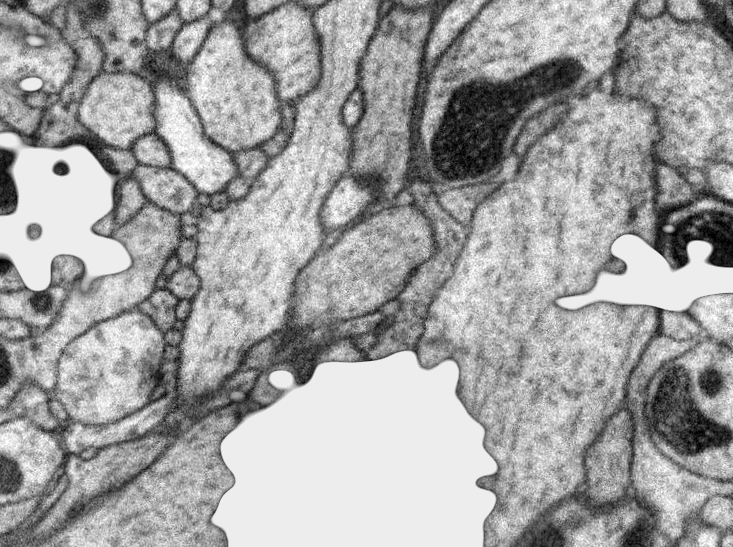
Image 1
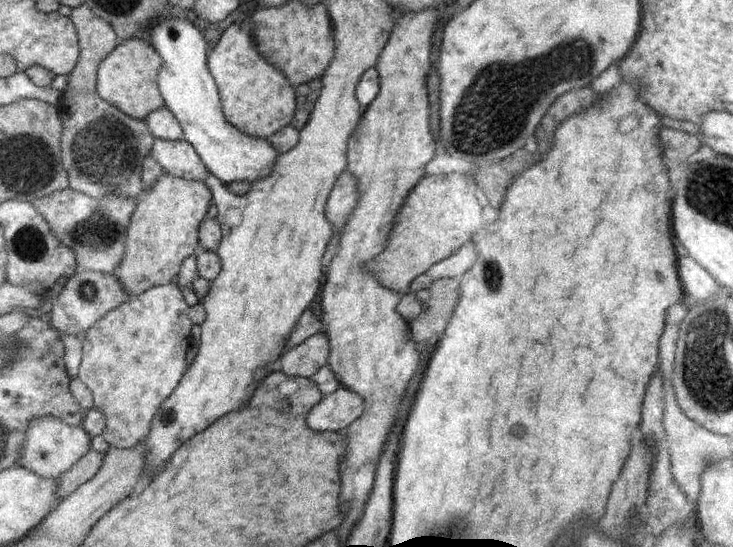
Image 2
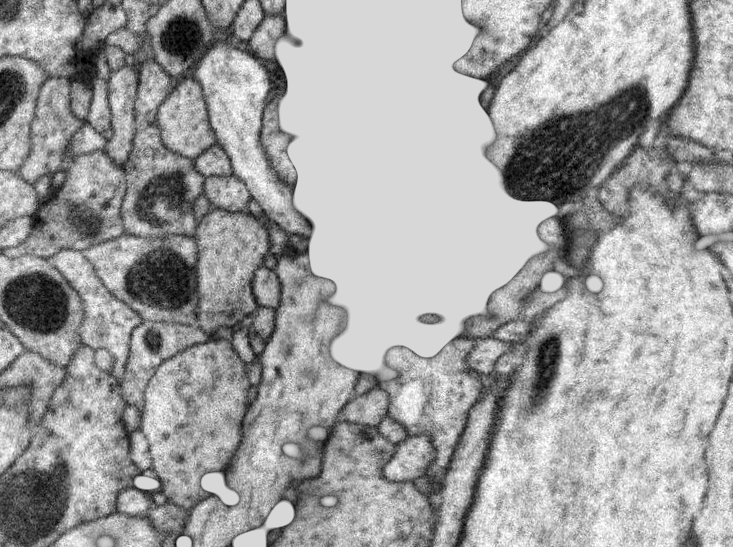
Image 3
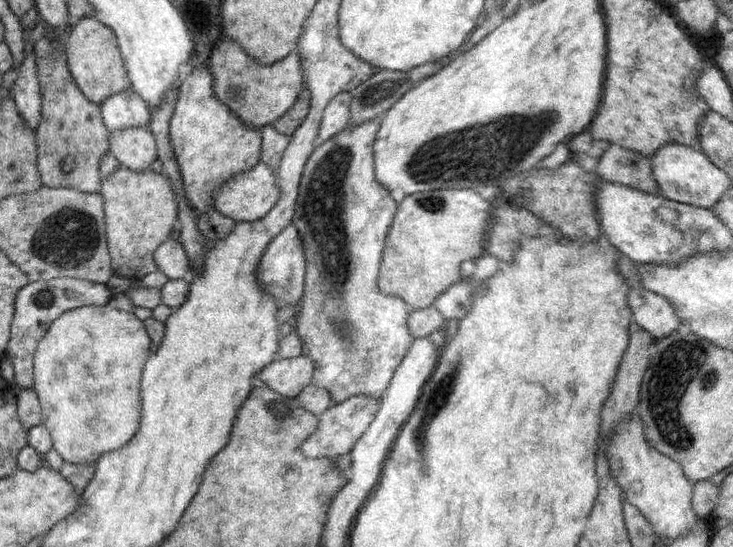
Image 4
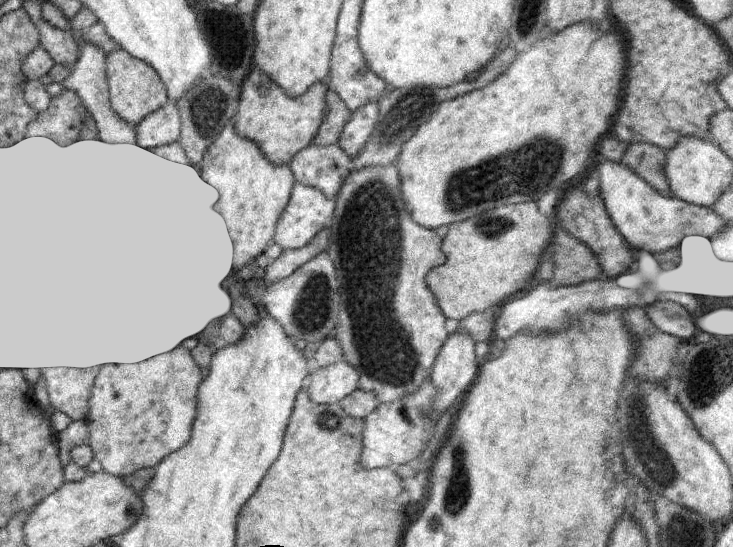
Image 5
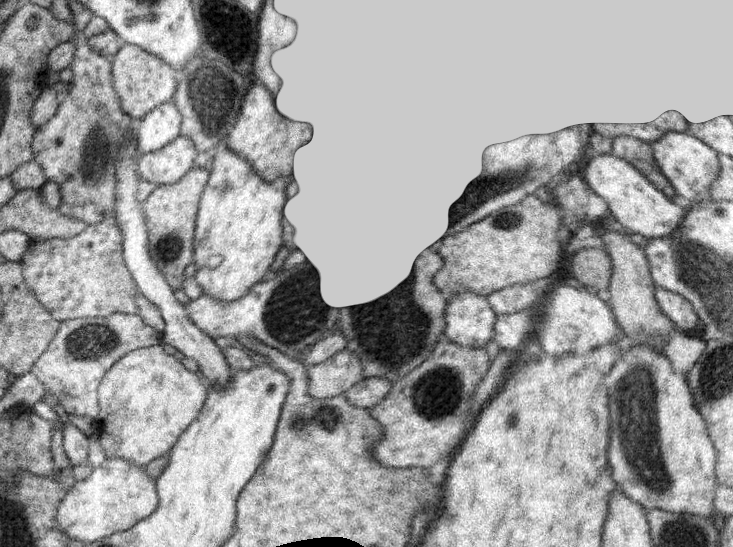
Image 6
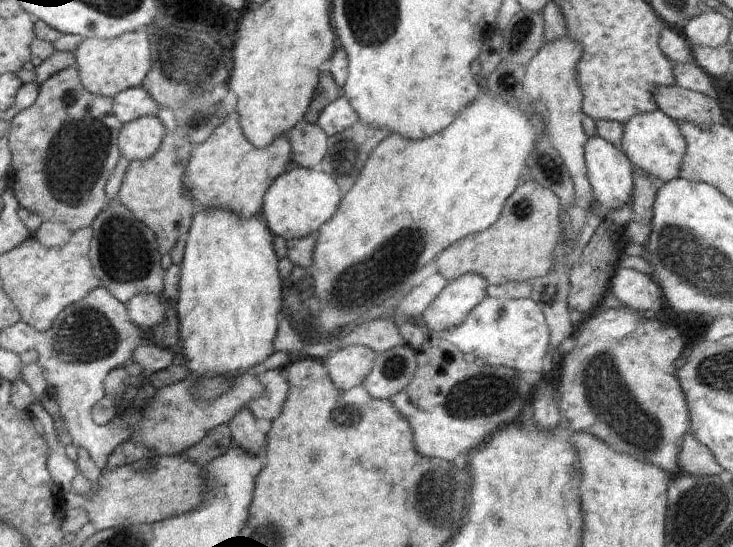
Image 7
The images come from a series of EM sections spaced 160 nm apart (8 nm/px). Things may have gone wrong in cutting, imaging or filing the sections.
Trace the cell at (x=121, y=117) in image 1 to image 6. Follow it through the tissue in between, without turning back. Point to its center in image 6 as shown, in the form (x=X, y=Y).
(x=141, y=80)

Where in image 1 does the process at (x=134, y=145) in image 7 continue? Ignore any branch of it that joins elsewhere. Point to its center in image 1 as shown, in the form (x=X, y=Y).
(x=166, y=188)

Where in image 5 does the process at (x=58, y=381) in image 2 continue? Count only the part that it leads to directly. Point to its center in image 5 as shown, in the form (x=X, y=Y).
(x=11, y=462)

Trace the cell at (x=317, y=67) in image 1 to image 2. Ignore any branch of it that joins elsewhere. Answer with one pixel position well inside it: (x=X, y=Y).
(x=301, y=43)

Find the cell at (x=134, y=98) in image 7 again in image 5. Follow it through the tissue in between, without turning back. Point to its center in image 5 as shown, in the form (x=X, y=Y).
(x=163, y=127)

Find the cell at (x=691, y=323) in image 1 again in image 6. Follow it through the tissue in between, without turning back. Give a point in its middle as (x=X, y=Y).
(x=682, y=314)

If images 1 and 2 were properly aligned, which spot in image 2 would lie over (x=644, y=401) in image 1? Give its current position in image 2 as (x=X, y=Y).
(x=676, y=365)

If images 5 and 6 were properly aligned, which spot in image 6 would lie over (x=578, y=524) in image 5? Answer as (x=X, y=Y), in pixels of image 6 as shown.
(x=578, y=536)

